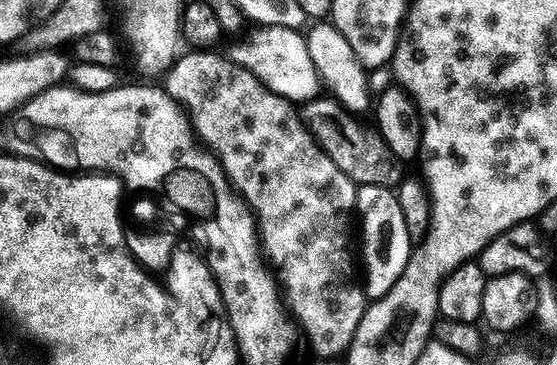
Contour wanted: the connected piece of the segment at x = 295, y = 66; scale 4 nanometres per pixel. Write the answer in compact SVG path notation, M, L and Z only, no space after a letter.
M264 25L252 28L245 38L238 39L226 51L226 57L250 72L262 84L266 84L266 88L293 104L303 104L317 97L321 93L322 83L314 68L314 60L310 60L307 37L300 30Z

